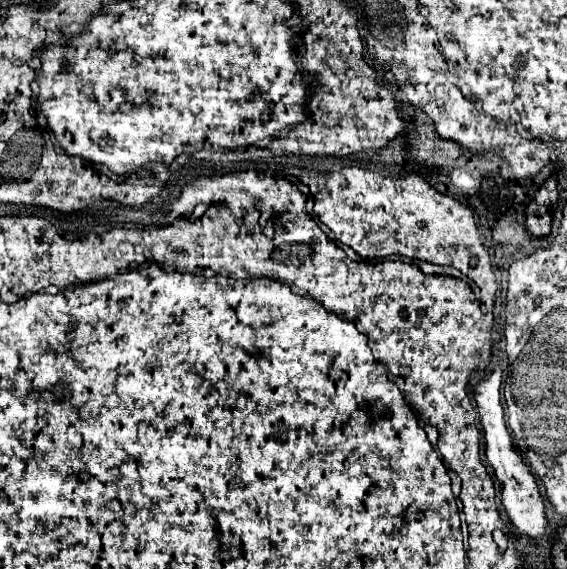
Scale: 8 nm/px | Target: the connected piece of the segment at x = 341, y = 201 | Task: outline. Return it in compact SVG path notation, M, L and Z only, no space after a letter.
M343 168L333 176L323 176L307 169L299 169L299 180L310 184L313 212L329 227L337 240L353 248L361 258L383 258L401 254L407 258L453 266L467 276L481 290L485 306L491 310L495 304L497 282L489 252L485 250L473 212L451 196L433 190L421 176L409 174L405 178L385 178L365 168Z

